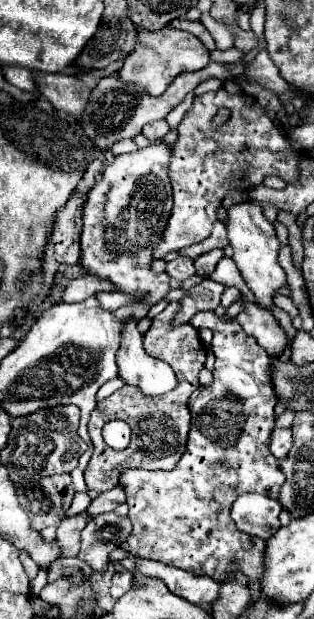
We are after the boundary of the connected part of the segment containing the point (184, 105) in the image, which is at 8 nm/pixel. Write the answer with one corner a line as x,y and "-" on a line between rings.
194,92
188,93
185,99
175,107
165,118
169,124
170,129
177,129
178,124
184,117
185,113
192,107
194,99

